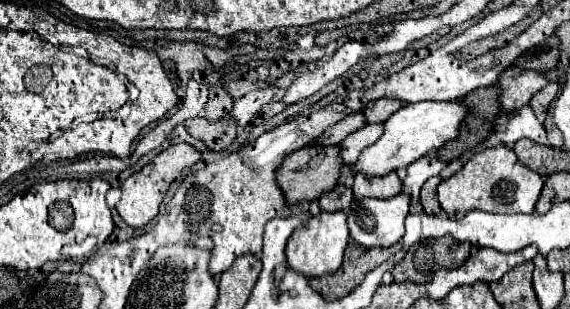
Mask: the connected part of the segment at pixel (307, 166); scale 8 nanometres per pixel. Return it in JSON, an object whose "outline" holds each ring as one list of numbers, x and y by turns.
{"outline":[[304,147,300,151,290,153,284,163,278,167,276,171,276,179,278,179,278,187,282,189,286,203,288,205,300,205,304,201,314,201,318,199,322,193,330,191,340,177,340,169,342,169,342,161,338,159,338,147]]}

